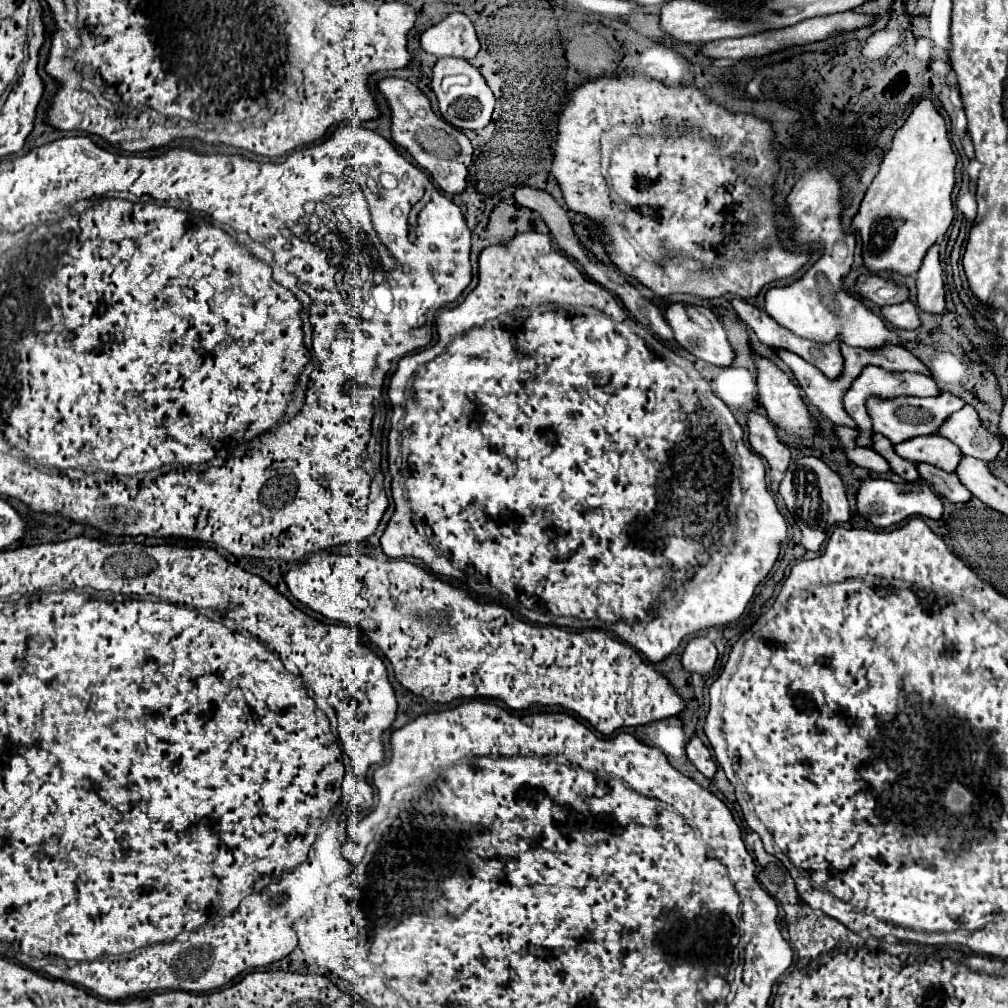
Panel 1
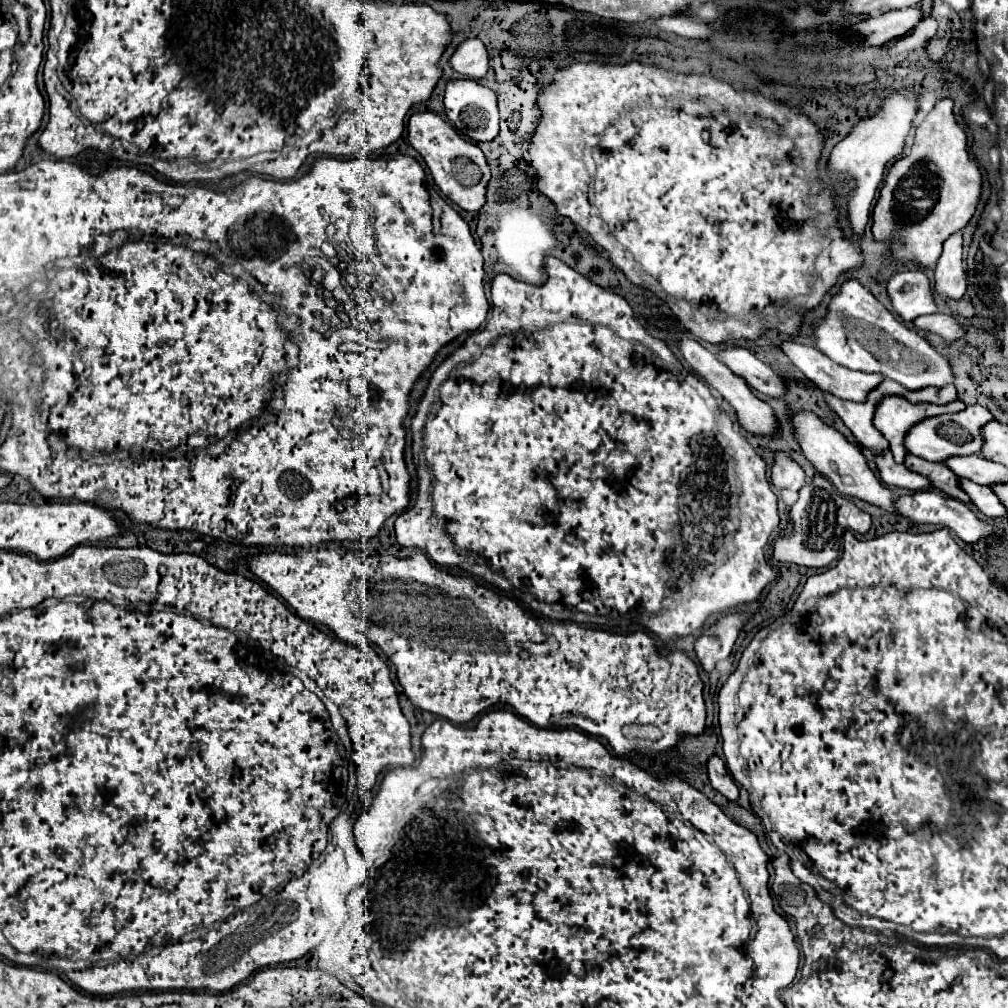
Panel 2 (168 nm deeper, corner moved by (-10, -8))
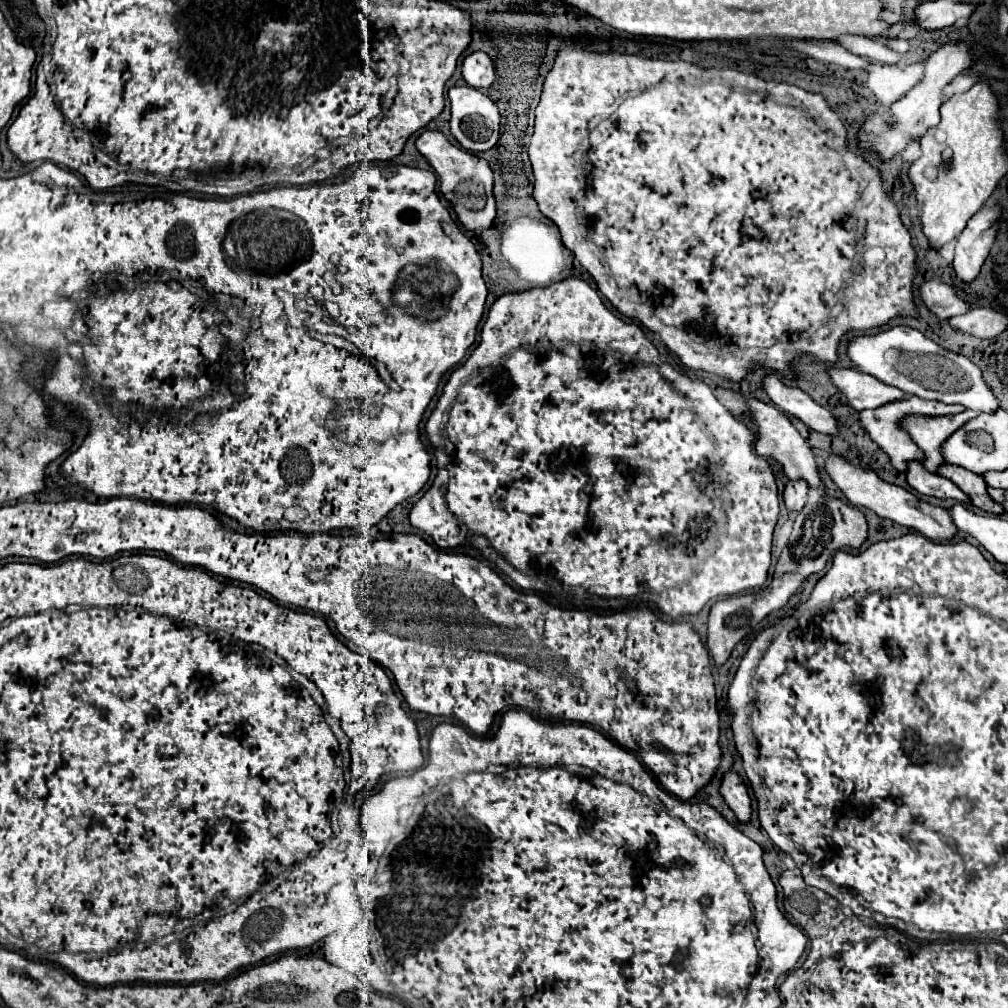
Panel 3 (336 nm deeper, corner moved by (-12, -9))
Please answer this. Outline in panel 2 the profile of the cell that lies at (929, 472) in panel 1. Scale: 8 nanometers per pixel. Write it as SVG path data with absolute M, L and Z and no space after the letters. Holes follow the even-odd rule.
M961 479L961 487L973 499L973 505L977 505L987 517L1007 517L1005 505L997 499L997 495L993 495L989 487L977 485L969 479Z

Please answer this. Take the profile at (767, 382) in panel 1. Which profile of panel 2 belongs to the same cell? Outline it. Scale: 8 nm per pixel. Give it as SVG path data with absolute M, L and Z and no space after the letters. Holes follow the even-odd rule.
M795 411L793 427L795 427L797 441L803 449L803 455L813 463L817 473L827 477L837 487L837 491L841 495L861 499L887 513L897 513L897 511L893 511L893 501L895 501L893 491L875 477L875 473L869 469L861 451L855 445L851 445L839 431L835 431L833 427L825 427L825 423L817 415L813 415L813 413L809 415L809 411Z

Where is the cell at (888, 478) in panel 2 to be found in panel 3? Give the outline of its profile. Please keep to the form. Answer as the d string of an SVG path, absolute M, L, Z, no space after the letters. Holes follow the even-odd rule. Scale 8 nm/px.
M907 462L905 478L907 478L907 484L921 494L935 496L935 498L953 498L963 504L969 502L967 496L963 496L963 492L959 488L955 488L955 484L951 484L951 480L927 472L921 466L921 462Z

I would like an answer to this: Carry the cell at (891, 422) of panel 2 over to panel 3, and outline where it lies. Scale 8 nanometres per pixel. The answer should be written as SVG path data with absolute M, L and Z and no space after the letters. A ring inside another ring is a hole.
M963 410L959 414L947 414L947 416L921 416L921 414L907 414L901 418L901 428L911 436L911 440L921 448L925 454L925 460L921 464L935 472L935 466L943 464L943 456L939 456L939 444L951 436L955 428L959 428L963 422L975 418L975 410Z

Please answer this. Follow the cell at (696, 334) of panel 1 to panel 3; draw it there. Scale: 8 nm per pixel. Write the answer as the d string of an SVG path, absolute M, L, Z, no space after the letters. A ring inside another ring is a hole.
M767 374L761 380L761 384L763 384L763 390L767 392L767 396L773 400L773 404L779 406L783 412L797 416L799 420L803 420L809 428L813 428L817 432L837 434L837 422L831 416L831 412L825 410L823 406L819 406L817 402L813 402L811 396L805 394L801 388L785 384L775 374Z

